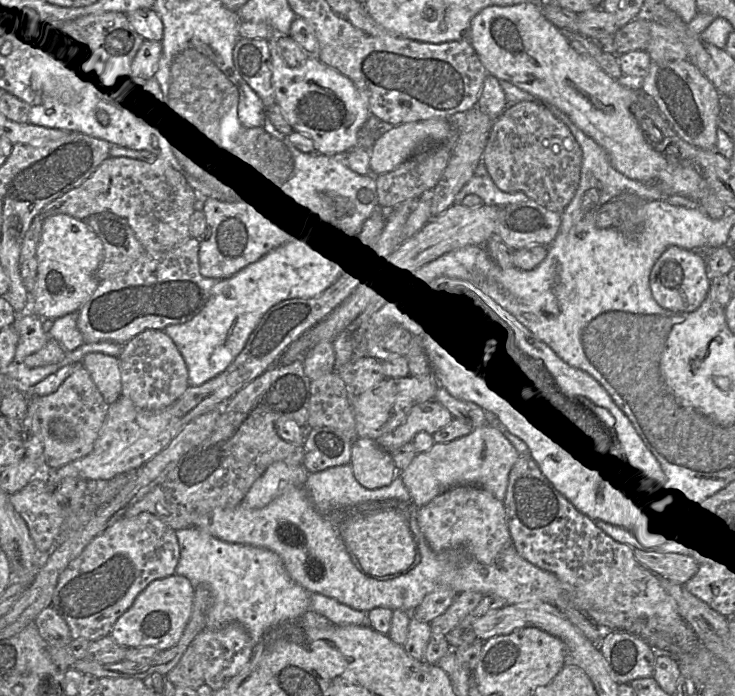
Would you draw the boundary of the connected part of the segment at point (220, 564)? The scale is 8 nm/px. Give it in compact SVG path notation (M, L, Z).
M188 527L180 530L175 530L175 533L179 545L179 561L175 569L175 574L187 578L193 587L196 587L199 584L206 584L210 589L213 597L213 604L206 615L206 626L205 626L206 629L208 630L218 629L229 622L238 622L246 629L246 631L250 635L253 641L253 651L254 651L255 645L257 645L257 643L262 639L264 633L266 633L269 629L282 622L298 619L308 609L310 609L311 593L292 580L292 578L287 573L281 558L273 551L251 545L224 542L212 536L211 534L195 527Z

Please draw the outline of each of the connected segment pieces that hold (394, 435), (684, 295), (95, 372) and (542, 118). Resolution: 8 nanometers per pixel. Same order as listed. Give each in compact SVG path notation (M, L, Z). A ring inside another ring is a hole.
M435 399L415 405L406 420L390 433L383 434L376 442L391 453L411 443L421 431L433 435L453 420L449 410Z
M677 246L668 247L655 262L650 274L650 288L655 301L667 310L689 313L697 310L706 299L712 276L705 257Z
M88 353L81 361L107 405L121 396L121 370L117 357Z
M520 102L507 106L494 120L482 163L502 192L524 193L538 205L562 213L578 189L582 156L570 129L547 108L534 102Z

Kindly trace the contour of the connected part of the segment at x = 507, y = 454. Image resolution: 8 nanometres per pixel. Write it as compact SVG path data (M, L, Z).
M486 424L453 441L434 443L429 450L418 453L409 466L400 471L400 476L418 508L458 485L481 487L503 502L510 470L518 459L519 454L504 435Z

